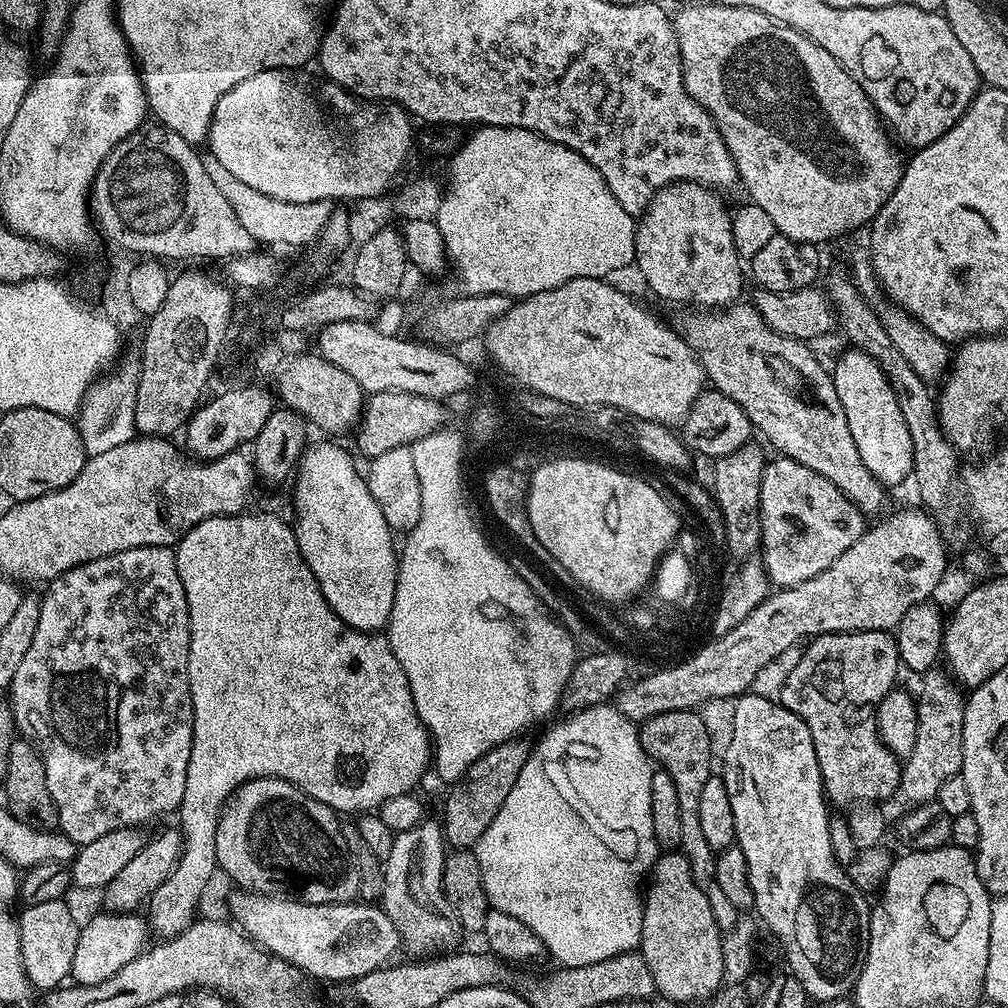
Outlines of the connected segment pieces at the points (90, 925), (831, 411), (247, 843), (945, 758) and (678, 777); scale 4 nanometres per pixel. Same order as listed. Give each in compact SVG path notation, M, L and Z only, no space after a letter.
M115 910L103 911L90 917L88 921L83 921L78 946L74 949L71 974L71 979L76 984L97 984L110 978L110 974L118 974L118 970L122 970L126 962L138 958L149 943L150 928L143 915Z
M736 302L727 310L716 310L711 314L701 315L699 320L688 320L682 327L684 341L697 353L704 366L704 375L714 383L715 391L729 396L750 418L753 429L760 432L773 444L779 455L789 456L794 462L802 462L802 466L810 466L814 474L822 474L865 517L872 518L875 512L884 508L886 488L872 471L862 462L854 437L850 434L848 409L842 406L842 398L838 398L838 390L834 390L831 371L820 365L820 360L811 352L809 345L802 340L786 338L778 334L758 314L751 303Z
M263 776L262 778L258 778L257 780L247 780L247 782L245 782L245 784L242 785L241 788L238 788L235 792L233 792L232 796L228 799L228 803L225 804L222 811L220 811L220 821L218 822L218 826L216 827L216 863L218 865L219 871L221 873L225 872L225 874L228 875L229 878L237 884L235 887L245 892L255 892L257 894L283 894L289 898L303 900L306 904L351 904L357 899L357 897L359 897L359 866L357 866L355 861L349 857L346 842L343 840L341 825L341 817L337 815L337 813L333 812L330 806L326 806L322 802L318 802L314 798L310 798L306 795L305 792L303 792L301 788L294 787L290 782L279 780L279 778L277 778L276 776Z
M938 671L923 673L920 696L918 692L915 697L918 738L914 738L914 750L910 750L900 769L899 799L935 801L938 790L942 790L942 782L962 772L962 726L966 696L947 671Z
M699 711L667 712L658 714L654 718L643 721L639 729L640 741L645 752L653 761L661 760L663 771L674 778L674 786L678 786L678 802L682 806L682 838L678 845L679 851L690 862L692 880L702 891L708 893L710 910L714 910L714 922L721 933L730 932L738 921L738 910L726 894L716 891L716 853L712 851L710 842L706 842L704 831L698 819L698 805L700 805L702 789L714 774L710 735L706 732L706 725L702 722Z

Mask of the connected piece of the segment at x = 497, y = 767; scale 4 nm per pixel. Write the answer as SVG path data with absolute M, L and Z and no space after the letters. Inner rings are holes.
M520 738L510 739L507 743L499 744L497 748L492 748L486 755L479 756L465 770L464 775L449 787L452 789L449 790L448 797L444 800L444 820L442 819L444 838L449 849L475 849L477 842L482 838L482 834L486 834L490 822L494 822L494 818L500 812L500 807L509 803L508 795L510 790L517 788L525 775L524 764L528 760L530 748L529 745L524 745L522 741L523 739Z

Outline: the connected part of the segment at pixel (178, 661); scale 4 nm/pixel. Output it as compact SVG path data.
M162 546L122 550L118 554L79 564L47 581L45 588L48 589L42 592L34 642L30 642L30 650L26 650L12 679L10 707L19 735L35 744L46 766L46 786L50 786L50 798L54 798L54 806L58 806L59 831L79 846L94 842L94 838L102 838L102 834L110 834L119 828L140 828L167 812L175 813L182 802L182 794L186 794L186 770L190 766L194 738L194 710L188 681L188 603L182 578L178 578L175 551Z

